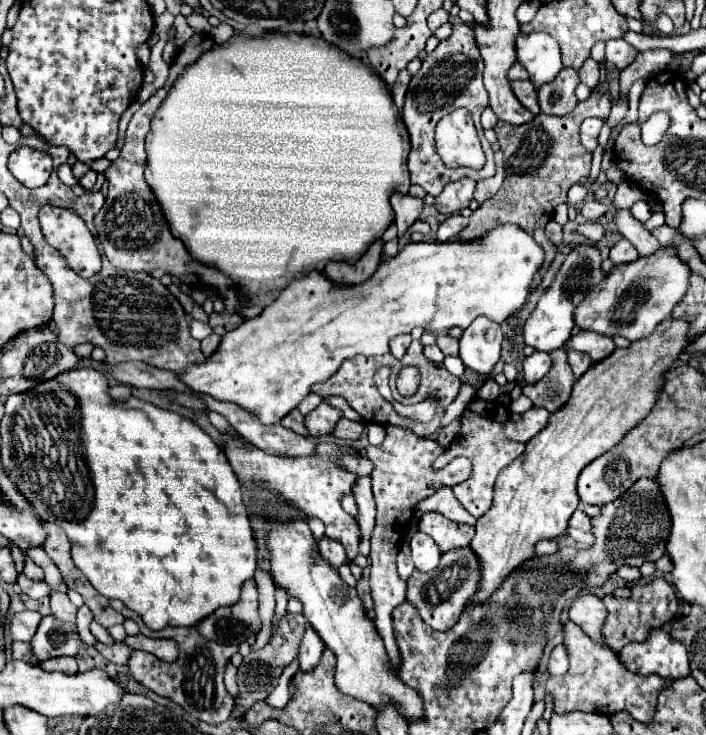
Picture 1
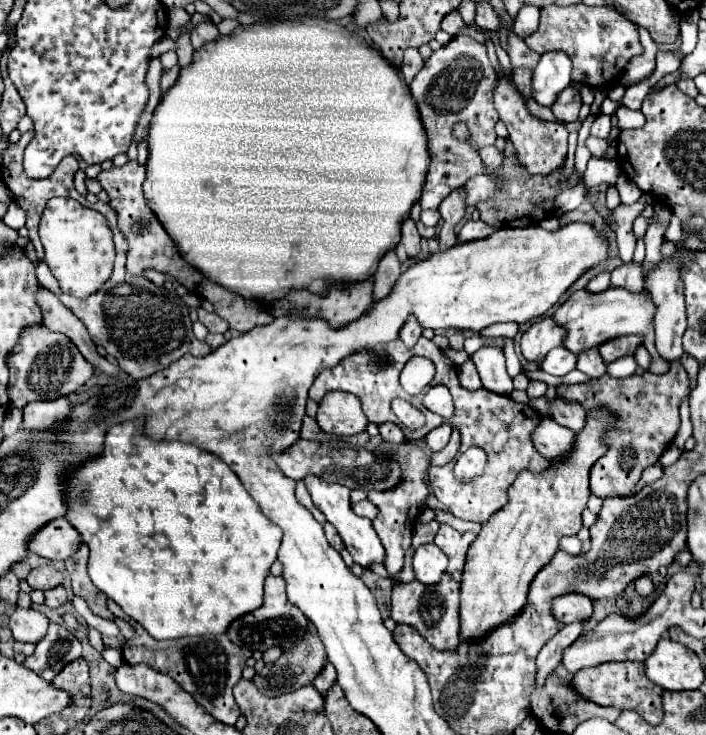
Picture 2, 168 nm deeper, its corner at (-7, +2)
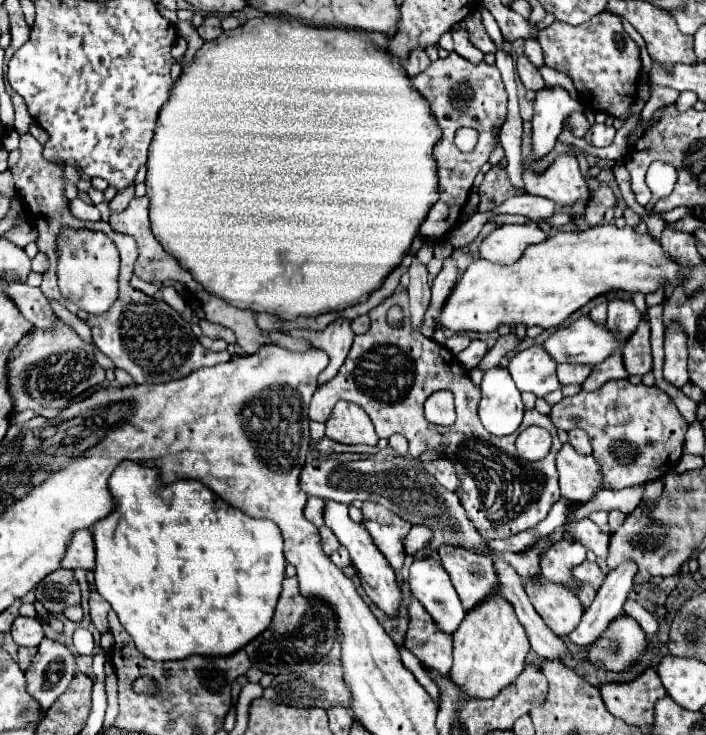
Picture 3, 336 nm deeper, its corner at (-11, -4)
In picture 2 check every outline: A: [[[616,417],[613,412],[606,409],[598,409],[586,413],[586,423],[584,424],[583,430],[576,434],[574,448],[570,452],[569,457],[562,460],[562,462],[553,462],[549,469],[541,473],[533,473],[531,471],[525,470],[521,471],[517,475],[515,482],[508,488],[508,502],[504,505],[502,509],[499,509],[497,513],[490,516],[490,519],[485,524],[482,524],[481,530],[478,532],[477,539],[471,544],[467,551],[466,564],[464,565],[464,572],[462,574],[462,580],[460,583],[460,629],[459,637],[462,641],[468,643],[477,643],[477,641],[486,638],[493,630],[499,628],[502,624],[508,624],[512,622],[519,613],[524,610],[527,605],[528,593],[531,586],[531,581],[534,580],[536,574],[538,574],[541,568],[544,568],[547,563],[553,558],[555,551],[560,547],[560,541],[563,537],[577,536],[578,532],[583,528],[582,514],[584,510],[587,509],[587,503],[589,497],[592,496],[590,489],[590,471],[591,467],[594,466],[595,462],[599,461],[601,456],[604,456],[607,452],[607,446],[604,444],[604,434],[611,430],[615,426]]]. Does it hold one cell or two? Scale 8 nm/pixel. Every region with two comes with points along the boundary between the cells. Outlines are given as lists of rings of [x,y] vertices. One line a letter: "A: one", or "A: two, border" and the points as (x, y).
A: one

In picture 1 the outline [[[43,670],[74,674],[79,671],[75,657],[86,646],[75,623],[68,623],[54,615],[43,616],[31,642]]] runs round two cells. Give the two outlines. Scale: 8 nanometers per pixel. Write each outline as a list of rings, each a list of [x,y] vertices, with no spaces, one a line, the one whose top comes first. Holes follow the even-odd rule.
[[[54,615],[43,616],[31,642],[38,663],[59,656],[76,657],[86,646],[75,623],[68,623]]]
[[[59,656],[48,659],[48,661],[42,661],[38,663],[43,670],[49,672],[61,672],[65,674],[74,674],[79,671],[79,664],[77,659],[72,656]]]

